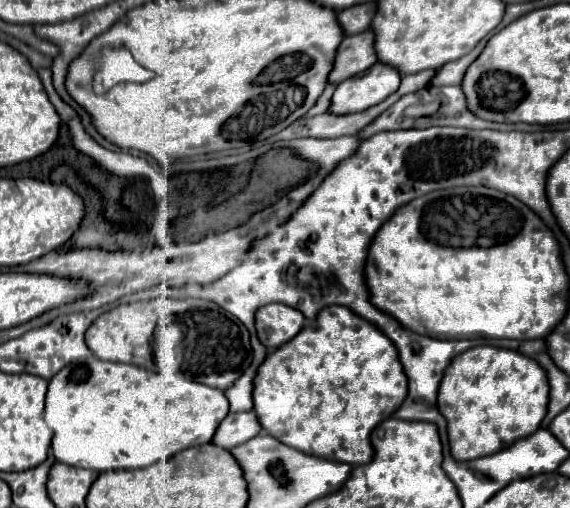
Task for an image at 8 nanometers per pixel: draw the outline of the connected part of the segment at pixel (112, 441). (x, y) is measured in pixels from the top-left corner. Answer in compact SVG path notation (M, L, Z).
M89 358L81 364L65 366L65 370L51 378L43 416L55 432L51 452L59 462L105 472L119 468L145 468L153 462L171 458L189 446L205 444L213 438L227 412L229 402L225 394L211 386L201 386L179 374L159 374L135 364Z

